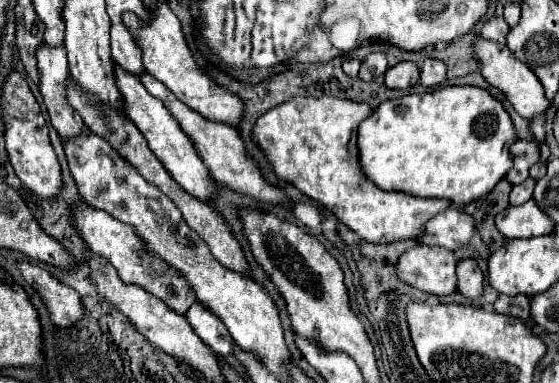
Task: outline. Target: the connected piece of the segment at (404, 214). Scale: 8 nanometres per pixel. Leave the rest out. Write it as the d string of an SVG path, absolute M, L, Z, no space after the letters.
M294 97L264 115L258 117L258 121L252 127L252 139L260 147L260 151L266 155L266 159L272 163L274 173L278 179L292 183L300 189L306 197L322 203L328 211L332 211L348 229L352 229L358 237L370 243L392 243L392 241L404 241L404 239L416 239L422 233L422 227L428 219L432 219L436 213L450 207L444 199L420 199L412 197L408 193L396 193L396 191L382 191L368 179L364 179L358 159L356 159L356 129L358 125L372 113L372 107L366 107L366 103L350 101L350 99L338 99L338 97Z

